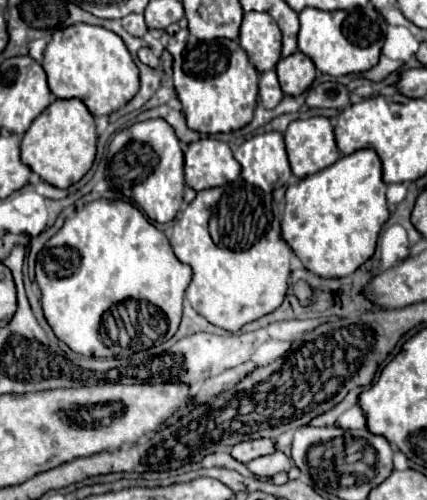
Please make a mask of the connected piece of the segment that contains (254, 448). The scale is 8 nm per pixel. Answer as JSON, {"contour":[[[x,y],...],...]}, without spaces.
{"contour":[[[255,439],[255,441],[243,441],[239,445],[235,445],[231,449],[231,455],[241,461],[241,463],[249,463],[253,461],[255,457],[261,457],[261,455],[269,455],[275,451],[275,445],[271,439]]]}

